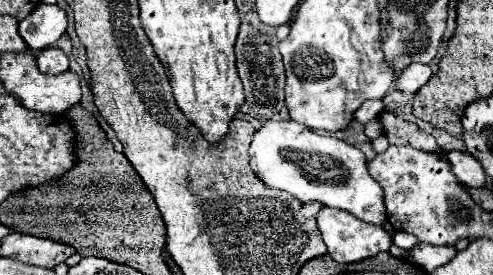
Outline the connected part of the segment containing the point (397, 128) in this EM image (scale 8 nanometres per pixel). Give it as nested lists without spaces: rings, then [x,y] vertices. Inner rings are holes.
[[[382,112],[380,120],[384,124],[384,134],[388,136],[390,144],[410,144],[418,150],[438,150],[434,136],[420,130],[414,122],[406,122],[390,112]]]

